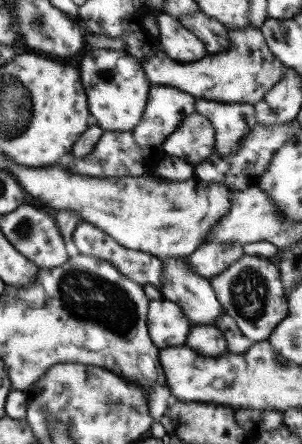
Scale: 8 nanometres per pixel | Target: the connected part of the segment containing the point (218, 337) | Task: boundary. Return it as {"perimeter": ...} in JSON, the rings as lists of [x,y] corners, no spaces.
{"perimeter":[[[192,325],[185,339],[184,345],[197,351],[200,355],[214,357],[227,352],[227,345],[220,331],[215,325]]]}

